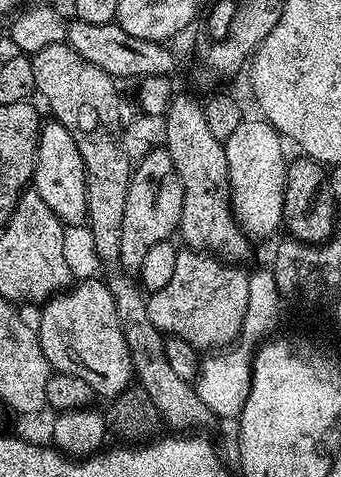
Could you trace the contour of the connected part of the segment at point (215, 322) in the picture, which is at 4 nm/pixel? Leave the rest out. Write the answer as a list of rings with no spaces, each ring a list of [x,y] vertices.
[[[182,250],[176,258],[176,271],[168,286],[149,293],[146,305],[148,318],[152,318],[152,326],[156,326],[167,337],[184,338],[193,348],[199,350],[222,350],[233,345],[241,334],[244,314],[248,310],[247,269],[235,266],[205,250]]]

